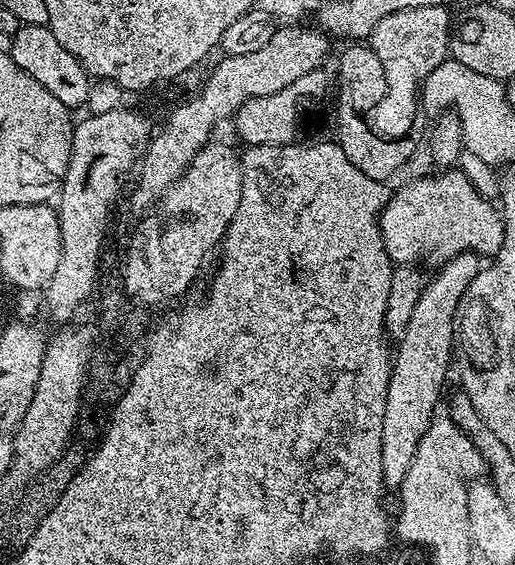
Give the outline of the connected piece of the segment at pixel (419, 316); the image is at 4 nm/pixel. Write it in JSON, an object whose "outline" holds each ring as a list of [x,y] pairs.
{"outline":[[[462,253],[453,259],[449,259],[438,266],[435,278],[428,280],[423,286],[421,299],[417,299],[413,316],[409,319],[409,328],[405,335],[397,343],[391,363],[391,378],[387,388],[387,402],[385,403],[385,415],[381,423],[381,471],[383,483],[388,490],[398,490],[403,484],[405,475],[413,463],[413,457],[417,455],[417,447],[429,431],[429,423],[437,415],[435,409],[439,405],[439,396],[443,393],[443,384],[447,381],[447,368],[451,365],[451,344],[455,341],[455,329],[457,330],[457,318],[455,312],[461,303],[461,295],[465,295],[465,287],[477,279],[481,268],[481,257],[478,253]]]}

